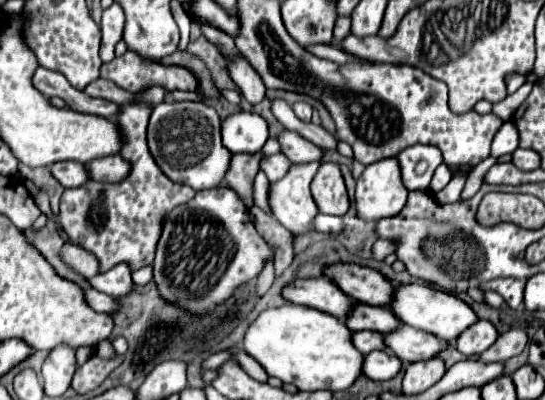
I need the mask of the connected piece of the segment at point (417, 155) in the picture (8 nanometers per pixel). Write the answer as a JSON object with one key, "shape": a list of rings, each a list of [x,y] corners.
{"shape":[[[412,145],[398,153],[398,161],[402,181],[410,191],[428,189],[436,167],[442,163],[442,153],[438,153],[438,147],[432,145]]]}

